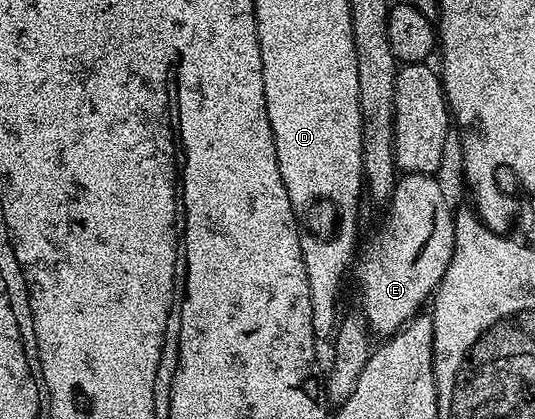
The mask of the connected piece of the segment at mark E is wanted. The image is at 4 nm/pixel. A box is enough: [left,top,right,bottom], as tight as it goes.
[351,174,454,338]

